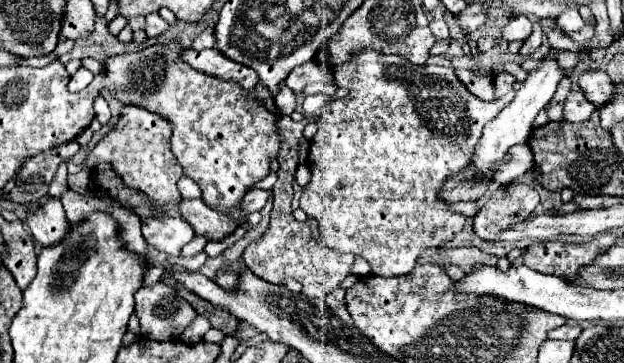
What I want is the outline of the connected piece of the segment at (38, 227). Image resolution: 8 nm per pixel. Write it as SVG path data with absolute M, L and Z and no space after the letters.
M50 198L50 202L38 210L28 210L24 224L40 244L56 244L56 240L68 232L68 218L64 216L60 198Z

